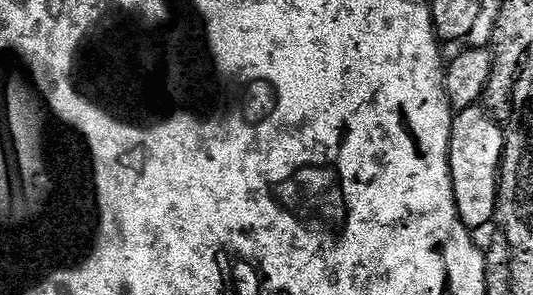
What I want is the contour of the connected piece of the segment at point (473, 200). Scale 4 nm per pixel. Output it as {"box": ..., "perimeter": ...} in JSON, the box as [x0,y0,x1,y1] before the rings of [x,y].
{"box":[449,106,505,230],"perimeter":[[[474,106],[456,113],[449,139],[449,169],[455,206],[466,228],[478,230],[494,223],[497,214],[497,177],[501,175],[501,155],[505,132],[496,115],[485,106]]]}

